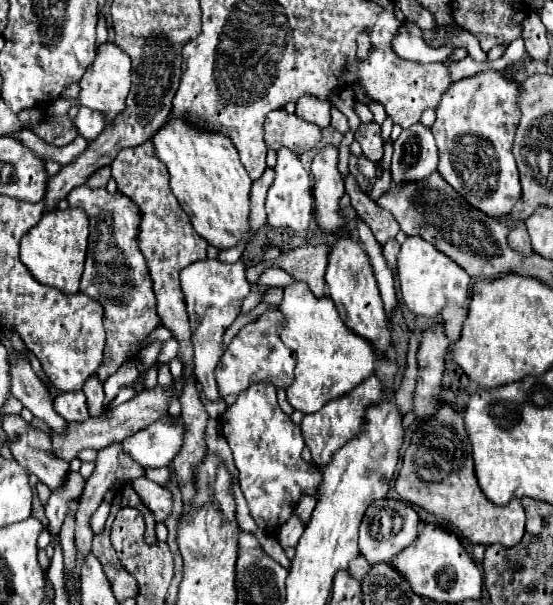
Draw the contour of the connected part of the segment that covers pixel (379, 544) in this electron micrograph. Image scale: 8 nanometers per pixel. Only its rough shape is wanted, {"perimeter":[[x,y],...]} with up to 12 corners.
{"perimeter":[[377,500],[359,526],[359,552],[373,566],[417,538],[419,516]]}

